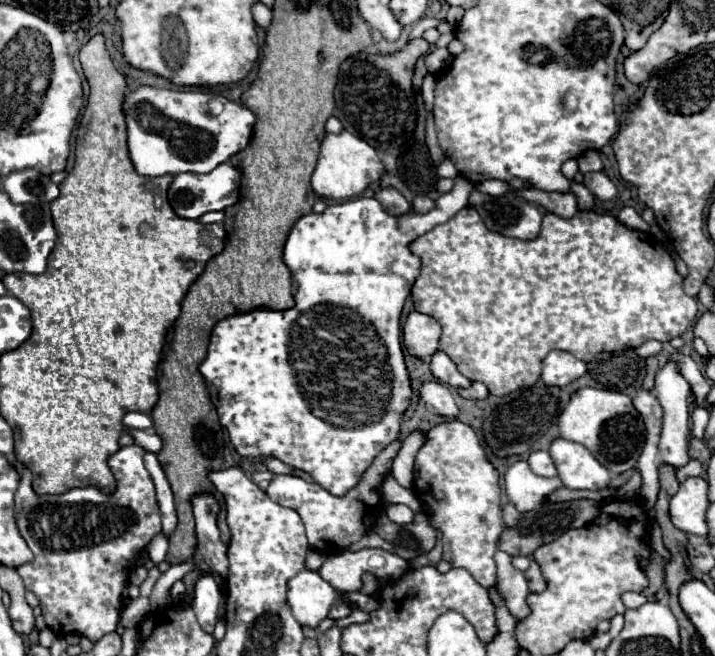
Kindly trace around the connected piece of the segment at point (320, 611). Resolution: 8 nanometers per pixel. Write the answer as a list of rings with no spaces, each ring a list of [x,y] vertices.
[[[303,569],[287,583],[287,603],[293,617],[303,625],[317,629],[327,619],[331,607],[337,603],[337,589],[333,589],[317,571]]]

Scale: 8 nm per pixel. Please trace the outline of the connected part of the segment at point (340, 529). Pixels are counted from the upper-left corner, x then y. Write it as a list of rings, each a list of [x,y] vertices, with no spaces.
[[[395,441],[387,449],[383,449],[383,453],[375,459],[375,465],[371,465],[371,469],[367,469],[367,473],[363,475],[363,481],[359,481],[359,485],[343,497],[333,497],[319,483],[307,483],[301,477],[291,477],[291,475],[283,475],[283,477],[275,475],[271,485],[267,487],[267,495],[275,503],[279,503],[283,507],[291,507],[301,515],[303,525],[307,529],[307,539],[309,539],[311,549],[315,549],[317,553],[323,551],[327,555],[345,551],[373,527],[373,521],[375,521],[377,513],[381,511],[379,485],[381,485],[383,475],[391,469],[391,461],[395,459],[399,447],[401,447],[401,443]]]

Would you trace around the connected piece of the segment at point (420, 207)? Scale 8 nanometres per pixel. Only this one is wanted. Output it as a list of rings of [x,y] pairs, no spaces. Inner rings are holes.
[[[419,195],[419,197],[413,199],[413,211],[415,211],[415,213],[421,213],[421,215],[423,215],[423,213],[429,213],[433,207],[435,207],[435,203],[433,203],[431,197]]]

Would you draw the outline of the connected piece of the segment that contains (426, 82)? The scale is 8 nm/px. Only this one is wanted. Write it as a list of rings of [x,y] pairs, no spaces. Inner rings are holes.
[[[427,73],[423,79],[423,85],[421,85],[421,95],[425,101],[425,113],[427,115],[433,111],[433,87],[435,87],[435,77],[431,73]]]

